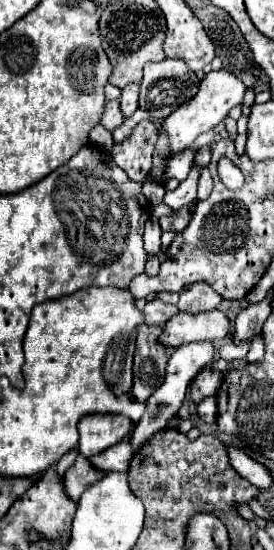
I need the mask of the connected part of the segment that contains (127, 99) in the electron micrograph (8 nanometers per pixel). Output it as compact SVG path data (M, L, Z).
M129 84L129 86L123 88L121 112L123 112L125 118L129 118L137 110L137 94L139 94L139 86L137 84Z

